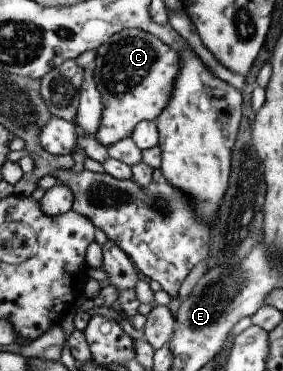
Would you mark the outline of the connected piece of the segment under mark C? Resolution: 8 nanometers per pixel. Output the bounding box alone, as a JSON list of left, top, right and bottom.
[92,29,181,149]

